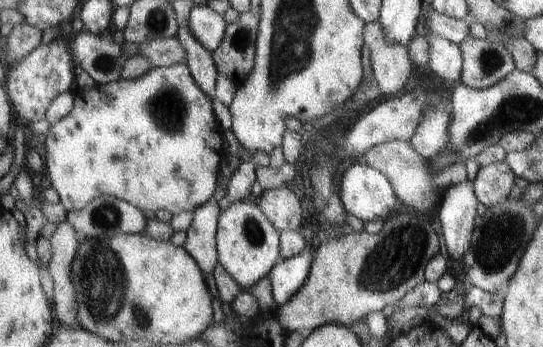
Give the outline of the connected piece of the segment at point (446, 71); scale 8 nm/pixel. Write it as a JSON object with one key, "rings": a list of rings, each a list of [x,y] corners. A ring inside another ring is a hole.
{"rings":[[[427,33],[430,41],[429,67],[438,77],[452,83],[461,83],[464,57],[462,49],[456,43],[451,43],[434,33]]]}

